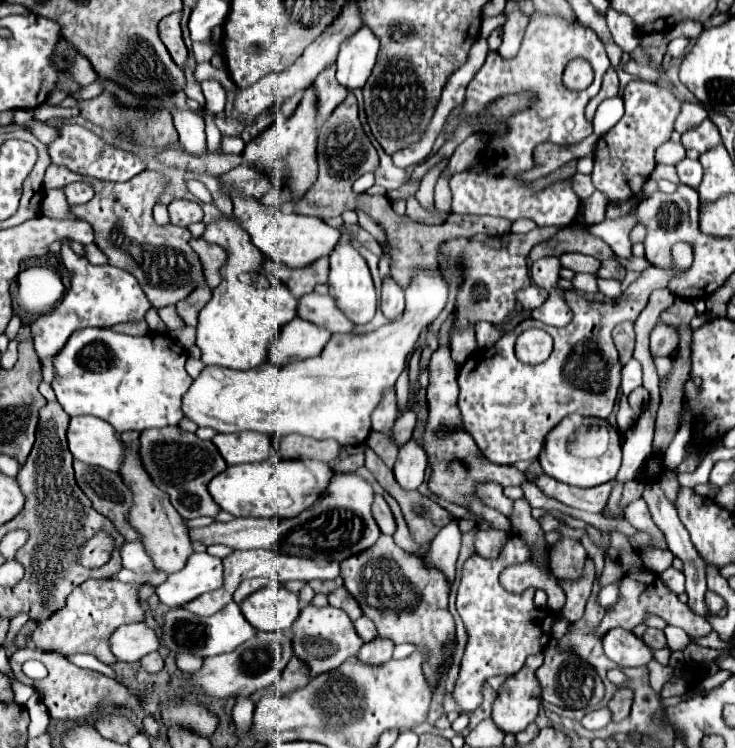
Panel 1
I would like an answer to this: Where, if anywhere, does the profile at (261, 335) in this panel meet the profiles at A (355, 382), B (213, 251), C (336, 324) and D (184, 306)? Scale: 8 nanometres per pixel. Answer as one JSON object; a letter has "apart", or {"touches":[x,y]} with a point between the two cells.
{"A":{"touches":[236,369]},"B":{"touches":[219,282]},"C":{"touches":[295,306]},"D":{"touches":[202,307]}}

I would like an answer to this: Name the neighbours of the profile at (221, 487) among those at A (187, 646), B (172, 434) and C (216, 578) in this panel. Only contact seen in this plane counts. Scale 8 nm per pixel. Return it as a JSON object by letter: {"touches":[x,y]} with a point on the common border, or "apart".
{"A":"apart","B":{"touches":[209,492]},"C":"apart"}

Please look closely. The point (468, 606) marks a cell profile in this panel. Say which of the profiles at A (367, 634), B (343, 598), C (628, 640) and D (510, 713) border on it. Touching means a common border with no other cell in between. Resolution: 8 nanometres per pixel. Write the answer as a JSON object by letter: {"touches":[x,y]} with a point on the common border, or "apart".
{"A":"apart","B":"apart","C":"apart","D":{"touches":[524,663]}}

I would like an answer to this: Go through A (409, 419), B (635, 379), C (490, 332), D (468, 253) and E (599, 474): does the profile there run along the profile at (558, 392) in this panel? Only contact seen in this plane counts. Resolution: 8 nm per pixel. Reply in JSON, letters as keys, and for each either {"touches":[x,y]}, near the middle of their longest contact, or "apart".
{"A":"apart","B":{"touches":[620,376]},"C":{"touches":[493,344]},"D":{"touches":[469,357]},"E":{"touches":[559,421]}}

